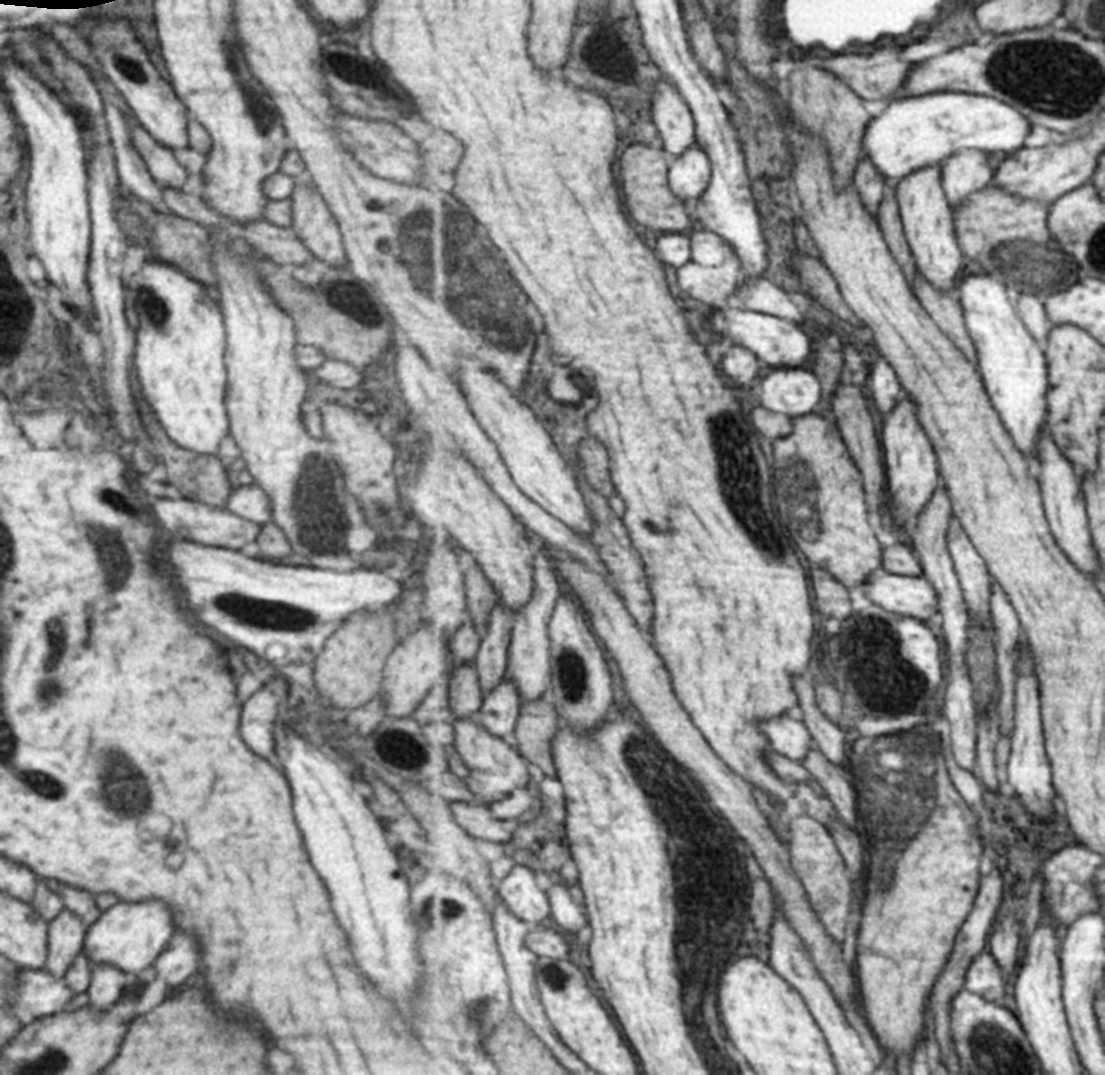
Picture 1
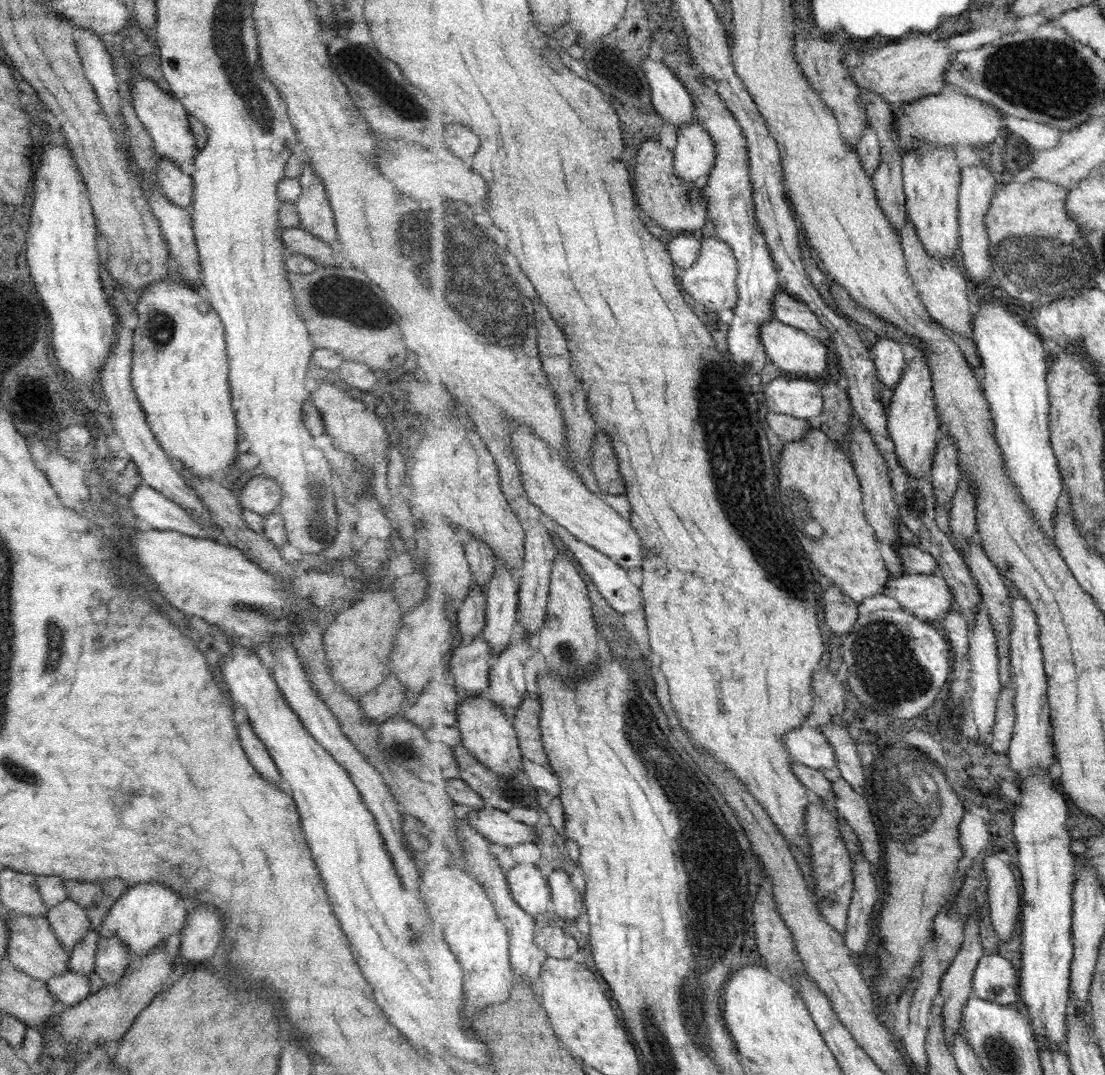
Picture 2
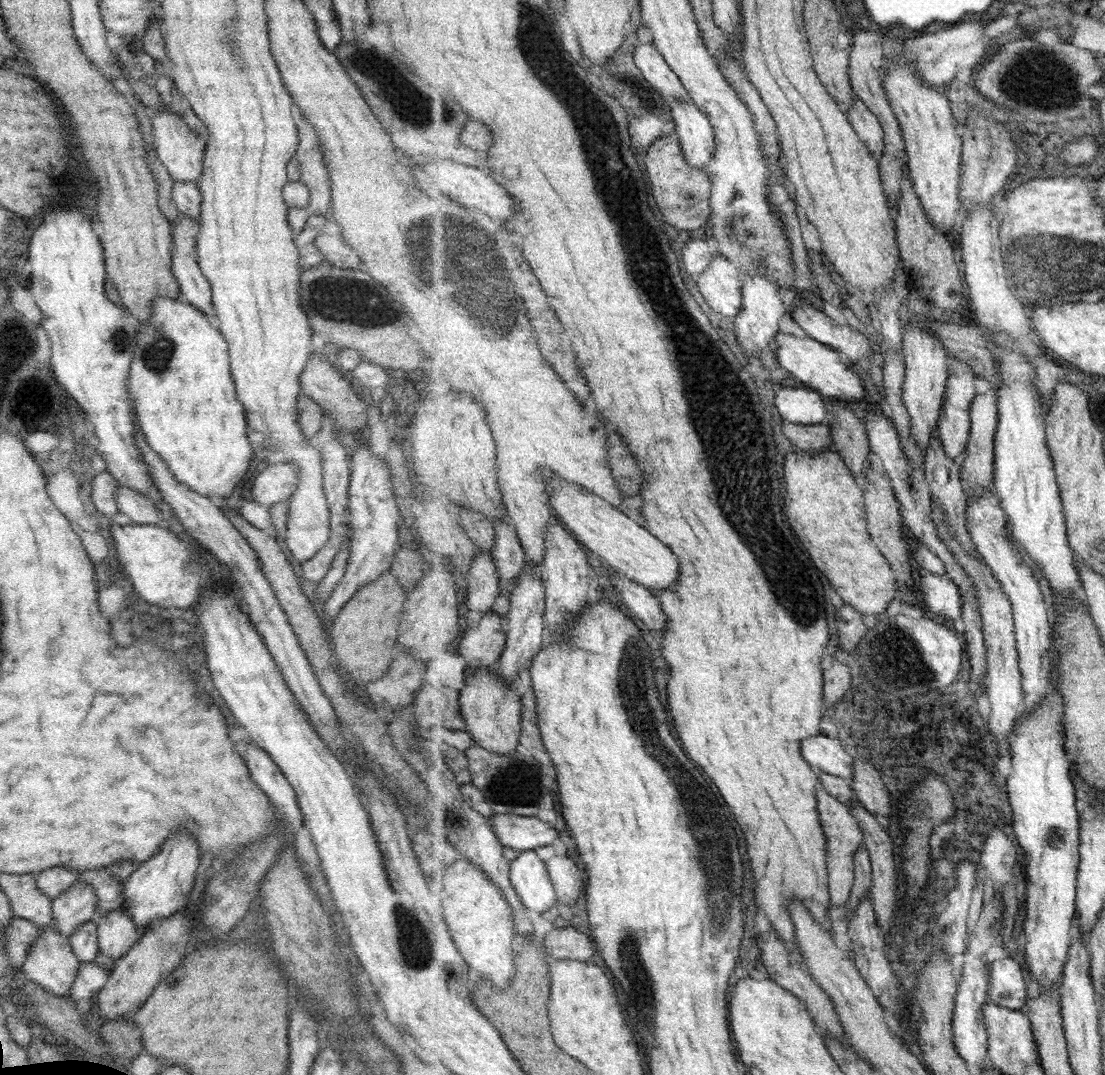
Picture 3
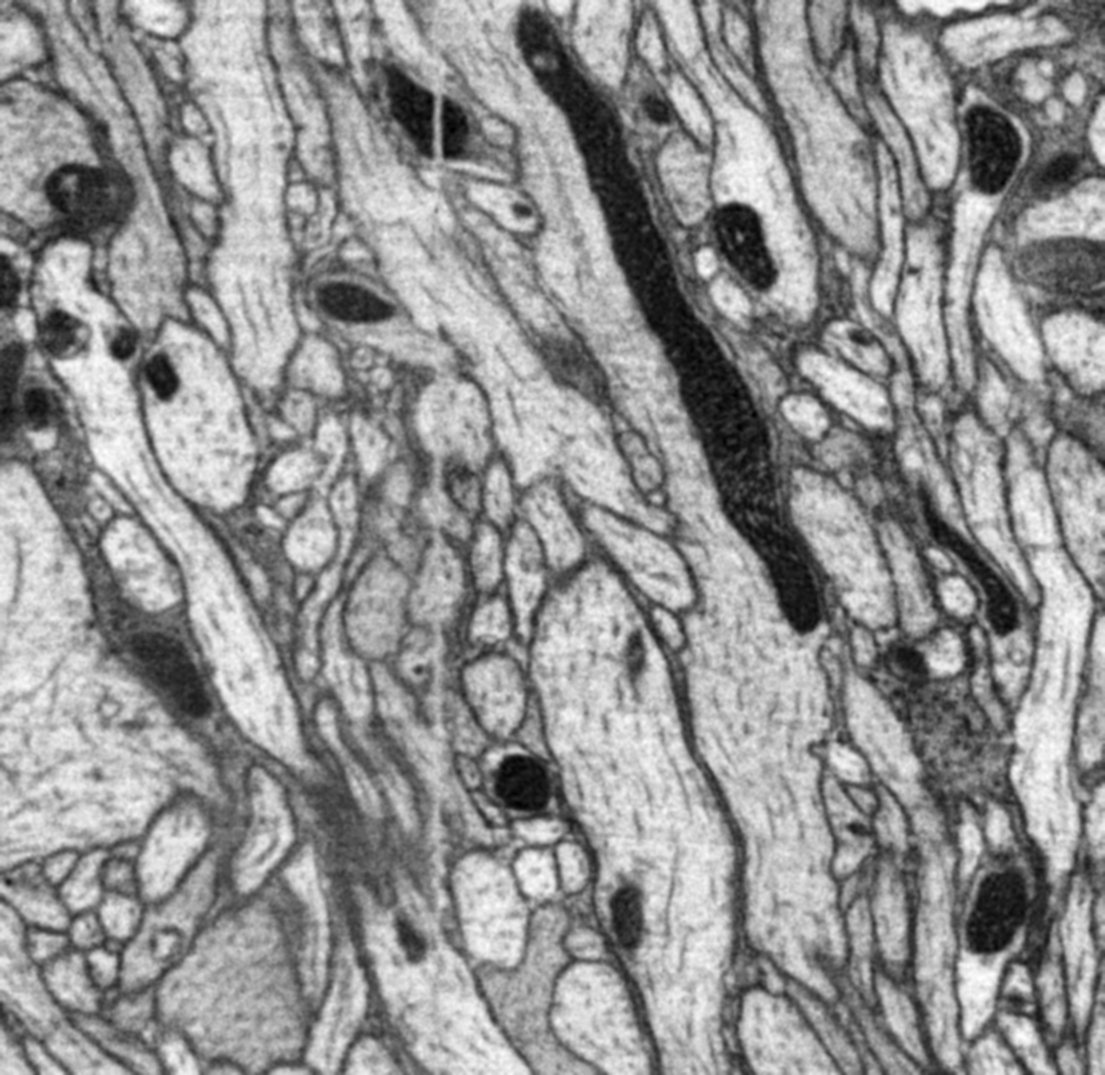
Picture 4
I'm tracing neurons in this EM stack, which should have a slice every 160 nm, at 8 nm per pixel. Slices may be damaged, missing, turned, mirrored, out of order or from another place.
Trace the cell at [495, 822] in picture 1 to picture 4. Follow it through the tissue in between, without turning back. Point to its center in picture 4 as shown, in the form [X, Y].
[542, 831]

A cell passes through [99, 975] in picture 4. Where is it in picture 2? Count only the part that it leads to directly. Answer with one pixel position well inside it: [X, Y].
[68, 990]

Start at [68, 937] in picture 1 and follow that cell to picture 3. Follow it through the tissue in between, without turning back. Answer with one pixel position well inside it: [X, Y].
[77, 905]

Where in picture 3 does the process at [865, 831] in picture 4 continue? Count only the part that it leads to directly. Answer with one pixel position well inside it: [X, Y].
[845, 834]

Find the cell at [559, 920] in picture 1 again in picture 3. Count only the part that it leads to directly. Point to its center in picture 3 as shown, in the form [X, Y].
[570, 880]

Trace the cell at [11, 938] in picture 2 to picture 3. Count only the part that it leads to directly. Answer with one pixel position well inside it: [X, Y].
[49, 962]

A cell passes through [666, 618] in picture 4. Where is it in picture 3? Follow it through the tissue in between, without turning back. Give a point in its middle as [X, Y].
[644, 566]

